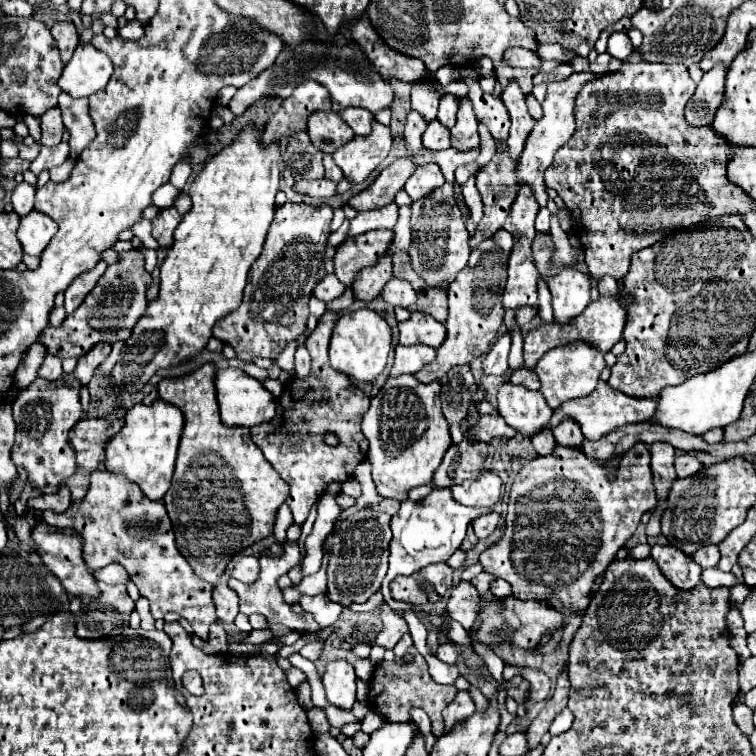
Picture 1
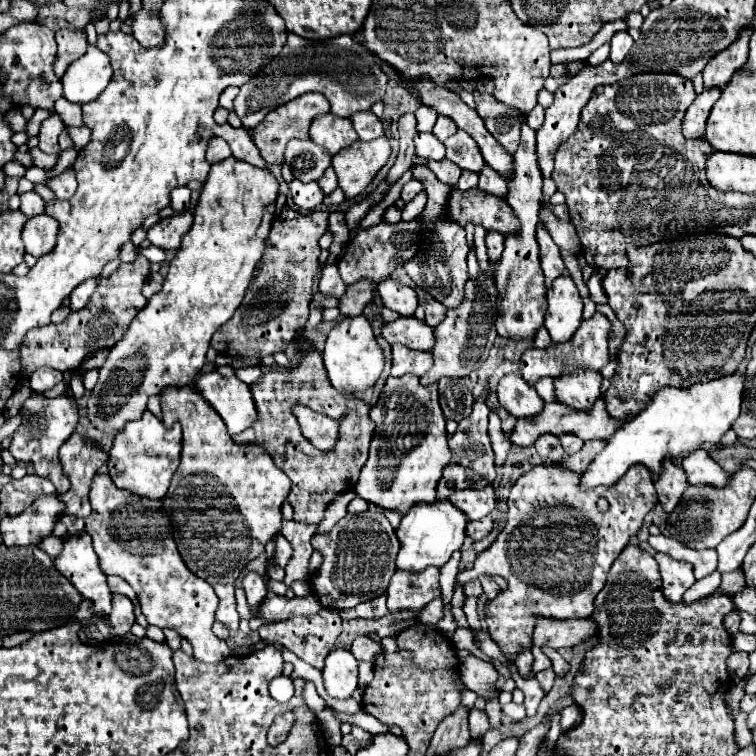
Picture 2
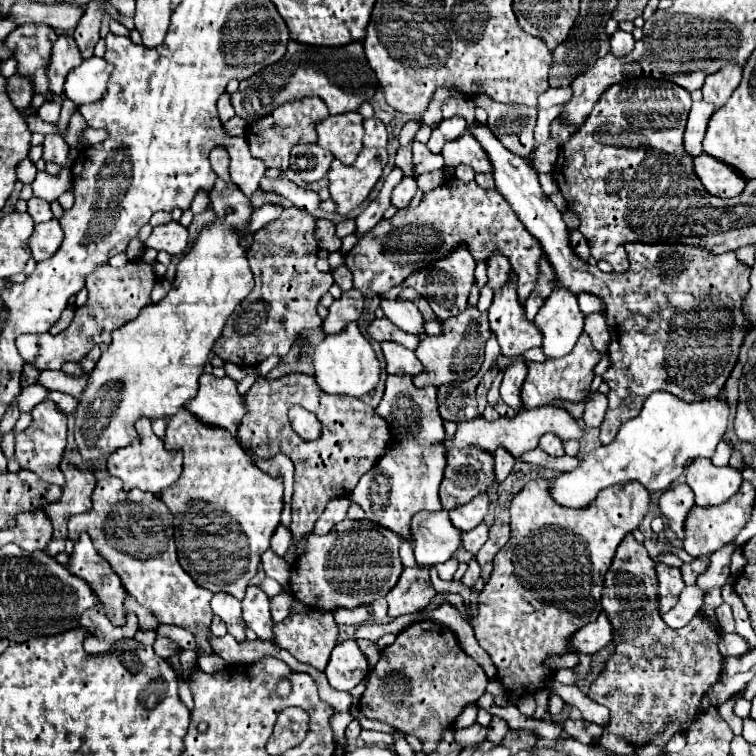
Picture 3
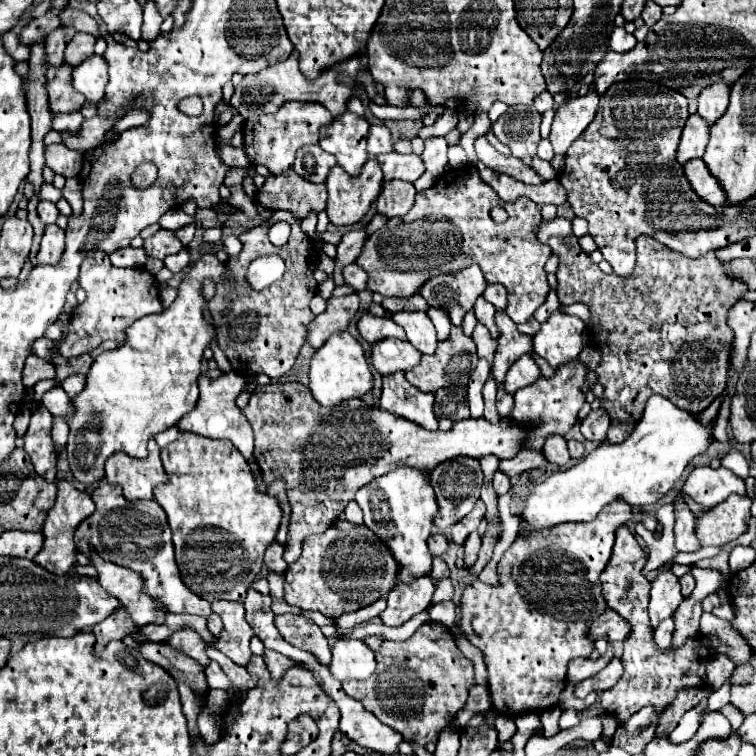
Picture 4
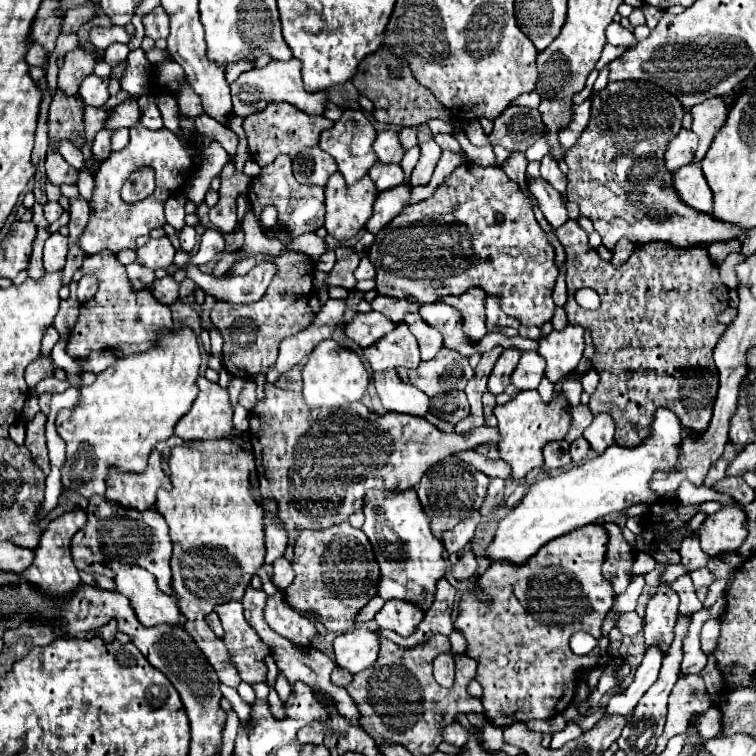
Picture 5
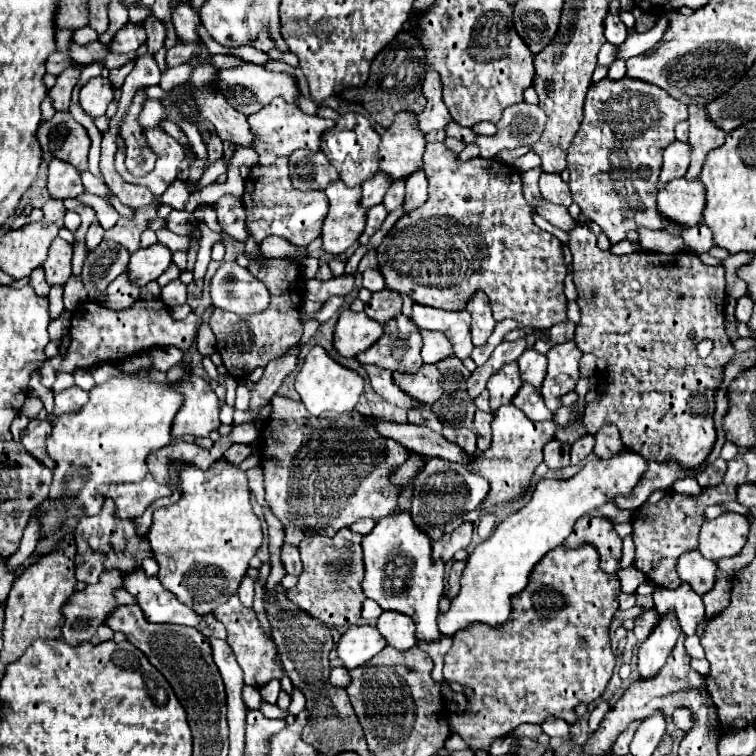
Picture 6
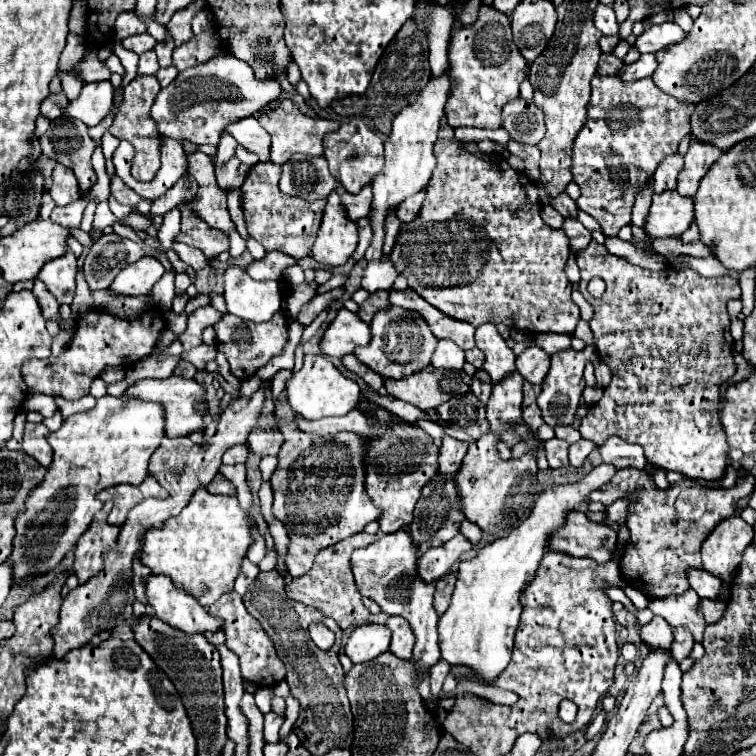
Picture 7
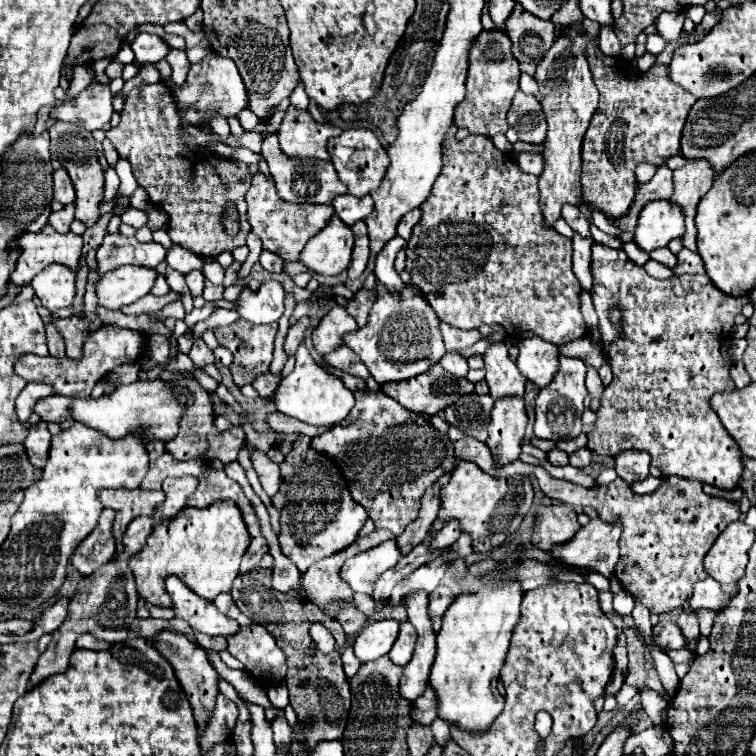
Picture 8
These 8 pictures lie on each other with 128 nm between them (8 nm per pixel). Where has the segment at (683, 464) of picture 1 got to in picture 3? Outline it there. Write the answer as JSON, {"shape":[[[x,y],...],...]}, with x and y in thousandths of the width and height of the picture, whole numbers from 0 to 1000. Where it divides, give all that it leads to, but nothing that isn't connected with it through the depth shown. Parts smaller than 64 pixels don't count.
{"shape":[[[921,606],[921,611],[915,611],[907,622],[907,638],[918,651],[921,667],[944,669],[958,667],[976,651],[981,627],[968,616],[950,619],[937,606]]]}

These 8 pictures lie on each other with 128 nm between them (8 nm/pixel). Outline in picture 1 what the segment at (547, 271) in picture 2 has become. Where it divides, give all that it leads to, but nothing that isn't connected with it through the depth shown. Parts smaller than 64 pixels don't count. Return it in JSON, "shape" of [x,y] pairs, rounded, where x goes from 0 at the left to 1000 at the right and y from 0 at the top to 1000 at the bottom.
{"shape":[[[714,275],[712,286],[709,286],[709,304],[728,307],[728,278],[725,275]]]}

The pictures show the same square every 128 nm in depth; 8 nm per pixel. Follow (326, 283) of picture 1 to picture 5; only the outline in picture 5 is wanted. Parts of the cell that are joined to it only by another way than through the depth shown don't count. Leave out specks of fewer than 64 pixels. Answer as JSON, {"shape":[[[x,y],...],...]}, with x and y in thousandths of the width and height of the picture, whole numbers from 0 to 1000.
{"shape":[[[479,339],[479,341],[476,341],[474,354],[468,357],[468,368],[471,368],[471,370],[492,370],[495,365],[497,365],[495,352],[489,349],[489,344],[487,344],[484,339]]]}

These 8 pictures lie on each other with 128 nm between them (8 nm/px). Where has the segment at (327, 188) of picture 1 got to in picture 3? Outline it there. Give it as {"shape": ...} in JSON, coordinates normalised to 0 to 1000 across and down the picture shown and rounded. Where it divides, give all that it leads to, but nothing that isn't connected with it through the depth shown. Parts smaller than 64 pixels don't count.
{"shape":[[[349,234],[343,243],[343,249],[349,253],[362,253],[373,257],[376,262],[381,262],[389,272],[402,275],[407,280],[415,280],[423,272],[423,259],[413,251],[399,251],[397,246],[392,246],[389,241],[381,241],[381,235],[368,235],[360,238]]]}

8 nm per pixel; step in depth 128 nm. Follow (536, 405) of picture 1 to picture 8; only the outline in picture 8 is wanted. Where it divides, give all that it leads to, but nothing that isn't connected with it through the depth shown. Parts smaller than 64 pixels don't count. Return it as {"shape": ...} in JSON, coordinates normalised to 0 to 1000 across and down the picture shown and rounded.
{"shape":[[[696,447],[685,455],[685,489],[709,511],[722,511],[738,487],[738,460],[717,447]]]}

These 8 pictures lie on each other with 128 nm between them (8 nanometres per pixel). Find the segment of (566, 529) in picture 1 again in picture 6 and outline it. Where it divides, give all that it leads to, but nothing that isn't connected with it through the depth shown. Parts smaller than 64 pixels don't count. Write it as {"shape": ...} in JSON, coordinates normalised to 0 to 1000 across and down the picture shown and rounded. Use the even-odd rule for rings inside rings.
{"shape":[[[741,722],[741,728],[730,728],[730,733],[725,733],[725,738],[714,741],[714,749],[709,749],[709,754],[704,754],[704,765],[698,765],[698,775],[688,783],[677,788],[677,812],[672,815],[672,823],[656,833],[651,833],[651,828],[619,828],[619,833],[608,833],[608,839],[603,839],[598,857],[593,860],[590,870],[587,870],[587,897],[593,902],[606,902],[614,907],[614,918],[619,923],[619,939],[614,944],[598,944],[595,947],[595,966],[608,971],[614,976],[614,981],[624,989],[624,992],[646,992],[648,979],[656,974],[669,974],[675,971],[683,960],[693,958],[693,955],[704,955],[704,958],[717,958],[725,947],[735,947],[735,950],[746,950],[751,958],[762,955],[759,947],[759,934],[767,929],[786,929],[802,910],[812,878],[815,878],[815,868],[807,860],[807,841],[804,841],[804,828],[812,817],[812,810],[817,807],[817,786],[820,786],[820,767],[817,762],[810,759],[799,759],[794,754],[794,733],[791,728],[786,728],[786,722],[765,722],[765,725],[749,725]],[[767,847],[775,847],[778,852],[770,857]]]}

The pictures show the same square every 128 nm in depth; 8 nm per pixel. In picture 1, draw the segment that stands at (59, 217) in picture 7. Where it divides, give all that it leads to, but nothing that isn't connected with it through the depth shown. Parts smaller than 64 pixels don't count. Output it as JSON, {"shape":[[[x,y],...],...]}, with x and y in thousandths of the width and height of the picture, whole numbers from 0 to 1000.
{"shape":[[[26,241],[16,254],[16,272],[24,286],[37,283],[45,275],[45,246],[37,241]]]}

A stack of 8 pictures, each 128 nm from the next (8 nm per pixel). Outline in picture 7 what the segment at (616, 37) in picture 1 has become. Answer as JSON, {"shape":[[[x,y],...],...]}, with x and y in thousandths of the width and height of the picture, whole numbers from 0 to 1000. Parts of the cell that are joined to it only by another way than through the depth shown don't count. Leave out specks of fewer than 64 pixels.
{"shape":[[[791,5],[791,11],[786,13],[786,32],[788,32],[788,37],[794,37],[794,42],[799,48],[817,48],[820,45],[820,32],[815,29],[812,13],[799,5]]]}

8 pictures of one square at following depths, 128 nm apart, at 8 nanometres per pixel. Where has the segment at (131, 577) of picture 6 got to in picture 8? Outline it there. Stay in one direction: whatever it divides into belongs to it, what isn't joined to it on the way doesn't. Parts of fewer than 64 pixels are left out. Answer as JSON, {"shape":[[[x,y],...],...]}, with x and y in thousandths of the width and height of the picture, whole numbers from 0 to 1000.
{"shape":[[[222,762],[217,767],[220,783],[228,791],[228,807],[233,817],[241,817],[251,825],[259,839],[278,839],[278,841],[304,841],[315,836],[315,823],[291,812],[280,796],[262,791],[243,770],[233,762]]]}

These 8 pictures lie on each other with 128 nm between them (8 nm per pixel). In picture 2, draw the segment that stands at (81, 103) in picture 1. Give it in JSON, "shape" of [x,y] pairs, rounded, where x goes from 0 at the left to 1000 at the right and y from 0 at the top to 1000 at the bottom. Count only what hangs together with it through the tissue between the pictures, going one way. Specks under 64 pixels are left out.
{"shape":[[[79,130],[79,132],[74,132],[71,146],[77,148],[77,153],[82,156],[82,161],[87,167],[111,167],[111,161],[108,161],[108,140],[106,138],[95,138],[87,130]]]}

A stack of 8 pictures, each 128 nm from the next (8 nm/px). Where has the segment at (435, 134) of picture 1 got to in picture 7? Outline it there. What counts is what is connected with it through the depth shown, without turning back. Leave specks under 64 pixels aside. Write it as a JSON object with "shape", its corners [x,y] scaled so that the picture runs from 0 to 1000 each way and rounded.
{"shape":[[[481,246],[476,257],[455,257],[452,270],[458,272],[458,283],[463,291],[474,291],[489,283],[492,278],[492,246]]]}

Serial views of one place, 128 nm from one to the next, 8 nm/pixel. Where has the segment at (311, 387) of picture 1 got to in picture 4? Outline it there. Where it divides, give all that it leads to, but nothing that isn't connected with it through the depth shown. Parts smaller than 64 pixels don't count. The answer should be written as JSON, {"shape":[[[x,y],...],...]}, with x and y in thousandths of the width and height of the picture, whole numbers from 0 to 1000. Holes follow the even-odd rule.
{"shape":[[[397,505],[354,508],[341,513],[320,545],[336,566],[336,606],[347,619],[349,635],[360,638],[365,630],[378,635],[381,661],[386,669],[381,717],[376,725],[376,741],[381,746],[397,735],[402,712],[407,706],[434,701],[434,696],[455,677],[458,667],[468,661],[471,648],[497,630],[526,616],[571,622],[606,603],[638,606],[653,601],[661,608],[680,606],[706,566],[704,561],[672,553],[661,553],[659,558],[616,553],[603,556],[601,566],[593,571],[566,571],[537,553],[503,540],[487,540],[484,545],[484,540],[460,540],[460,532],[439,540],[423,537],[413,526],[407,511]],[[481,548],[487,548],[487,556]]]}

